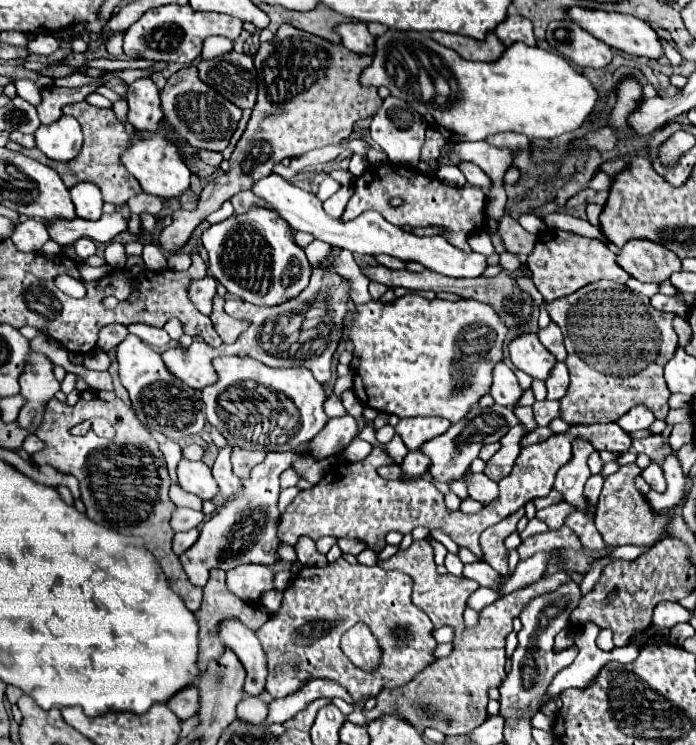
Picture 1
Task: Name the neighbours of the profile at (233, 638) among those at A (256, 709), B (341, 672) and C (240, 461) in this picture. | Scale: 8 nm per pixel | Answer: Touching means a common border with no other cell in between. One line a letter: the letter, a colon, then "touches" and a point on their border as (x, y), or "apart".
A: touches (250, 697)
B: touches (265, 657)
C: apart

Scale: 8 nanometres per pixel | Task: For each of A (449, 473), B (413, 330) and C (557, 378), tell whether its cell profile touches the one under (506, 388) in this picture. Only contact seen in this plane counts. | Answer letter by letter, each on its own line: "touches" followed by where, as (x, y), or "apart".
A: touches (503, 405)
B: touches (492, 373)
C: apart

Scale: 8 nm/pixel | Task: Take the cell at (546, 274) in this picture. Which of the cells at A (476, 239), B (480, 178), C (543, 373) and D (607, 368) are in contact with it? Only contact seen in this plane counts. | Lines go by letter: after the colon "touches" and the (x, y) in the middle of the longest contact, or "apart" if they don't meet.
A: apart
B: apart
C: apart
D: touches (585, 286)

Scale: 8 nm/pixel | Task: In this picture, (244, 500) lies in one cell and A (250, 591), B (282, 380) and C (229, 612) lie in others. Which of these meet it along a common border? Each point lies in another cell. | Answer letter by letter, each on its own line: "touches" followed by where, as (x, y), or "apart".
A: touches (245, 564)
B: touches (283, 451)
C: touches (210, 571)

